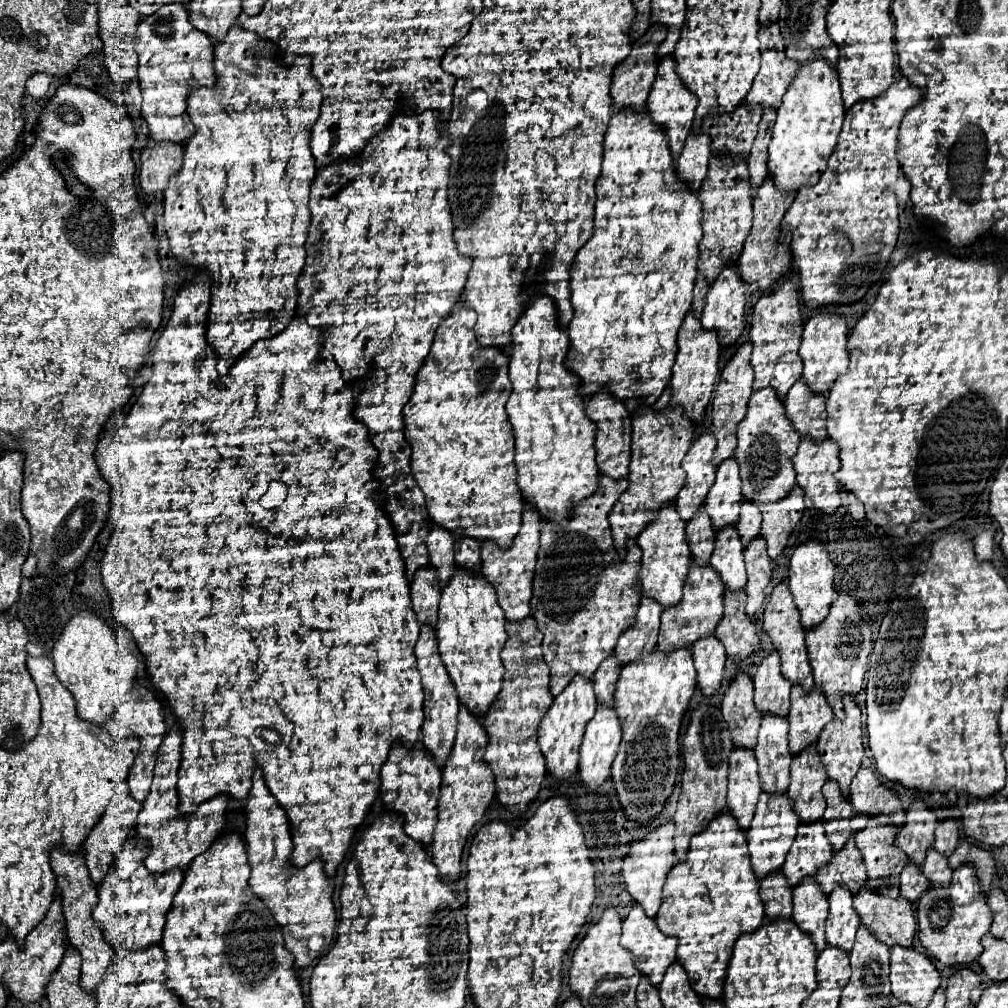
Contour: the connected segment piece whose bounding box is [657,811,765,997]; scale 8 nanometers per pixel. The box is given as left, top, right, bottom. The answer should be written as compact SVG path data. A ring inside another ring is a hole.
M721 811L699 835L691 837L687 859L669 871L663 887L663 903L657 913L657 925L665 935L679 939L677 961L685 967L693 991L703 997L721 997L735 939L747 931L755 931L763 925L763 921L765 911L763 901L759 899L759 881L749 863L745 833L729 811Z

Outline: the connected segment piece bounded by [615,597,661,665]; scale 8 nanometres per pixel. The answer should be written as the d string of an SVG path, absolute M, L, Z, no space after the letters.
M641 597L633 625L623 631L615 647L615 655L621 665L633 661L639 655L645 655L647 651L653 651L657 645L659 615L661 605L651 597Z

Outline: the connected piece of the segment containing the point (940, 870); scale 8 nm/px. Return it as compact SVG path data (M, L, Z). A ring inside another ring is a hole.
M929 847L927 849L927 857L925 857L925 863L923 863L923 873L925 877L933 883L933 885L947 885L951 881L951 873L953 869L949 867L947 859L943 859L943 855L939 855L935 851L935 847Z

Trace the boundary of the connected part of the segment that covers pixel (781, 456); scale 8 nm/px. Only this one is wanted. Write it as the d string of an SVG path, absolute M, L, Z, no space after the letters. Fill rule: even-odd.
M765 387L751 395L747 415L737 427L737 439L739 443L735 449L735 457L739 461L743 497L759 505L785 497L795 485L793 457L799 447L799 433L795 431L791 419L787 419L785 405L777 397L775 389Z

